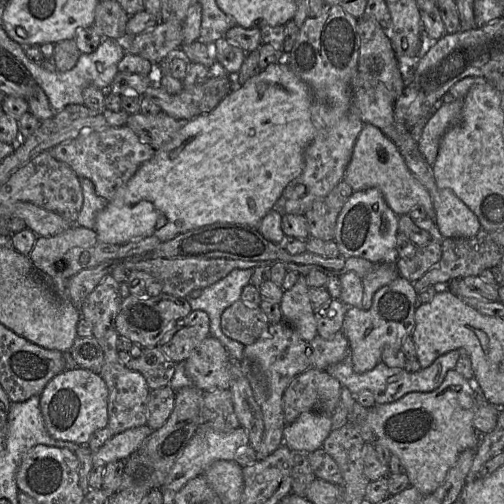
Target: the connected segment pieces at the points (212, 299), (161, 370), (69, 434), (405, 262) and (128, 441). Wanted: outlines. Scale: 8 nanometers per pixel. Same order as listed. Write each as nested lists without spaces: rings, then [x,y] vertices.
[[[234,269],[226,277],[203,288],[198,298],[186,298],[193,311],[207,313],[210,320],[210,336],[218,339],[230,358],[240,361],[245,345],[226,336],[221,329],[221,317],[227,307],[240,300],[243,288],[251,283],[253,269]]]
[[[158,347],[143,348],[141,352],[137,358],[125,351],[118,351],[118,356],[125,367],[143,375],[150,390],[169,385],[176,363],[168,359]]]
[[[83,368],[69,369],[53,377],[39,399],[40,411],[48,434],[56,439],[87,445],[92,434],[108,425],[108,389],[104,380]]]
[[[431,240],[425,245],[418,246],[414,257],[398,258],[397,269],[401,277],[413,283],[438,263],[441,255],[441,243]]]
[[[146,424],[113,435],[97,451],[92,453],[92,465],[103,466],[116,461],[125,461],[137,452],[153,430]]]

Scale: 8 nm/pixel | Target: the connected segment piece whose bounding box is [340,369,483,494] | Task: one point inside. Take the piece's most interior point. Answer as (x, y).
(427, 431)

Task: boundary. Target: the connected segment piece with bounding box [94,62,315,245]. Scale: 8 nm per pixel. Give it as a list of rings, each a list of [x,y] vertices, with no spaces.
[[[285,62],[270,64],[226,96],[212,111],[188,121],[175,137],[144,162],[98,213],[94,231],[100,241],[123,245],[155,236],[161,242],[214,223],[239,223],[257,228],[285,187],[299,177],[304,152],[313,140],[311,92]]]

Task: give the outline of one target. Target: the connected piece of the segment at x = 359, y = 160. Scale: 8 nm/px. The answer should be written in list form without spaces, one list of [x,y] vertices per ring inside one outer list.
[[[364,124],[354,145],[343,180],[353,191],[379,189],[387,205],[397,216],[408,215],[414,207],[423,207],[427,216],[435,219],[435,209],[429,192],[409,170],[404,157],[393,141],[372,124]]]

